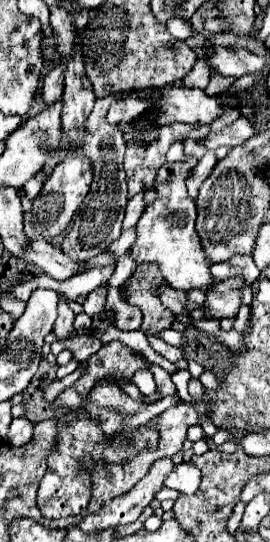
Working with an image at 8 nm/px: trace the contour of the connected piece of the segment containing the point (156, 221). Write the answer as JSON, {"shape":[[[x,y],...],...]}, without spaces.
{"shape":[[[188,157],[184,163],[164,163],[154,179],[154,189],[158,193],[158,197],[146,205],[142,217],[136,223],[136,241],[130,247],[130,255],[136,261],[136,265],[142,263],[156,263],[164,281],[172,287],[172,289],[180,289],[180,291],[188,291],[188,289],[202,289],[208,291],[208,287],[212,287],[216,281],[210,275],[210,263],[204,259],[204,249],[200,247],[200,239],[198,233],[194,229],[196,223],[196,205],[194,201],[188,197],[186,193],[186,183],[184,177],[186,173],[196,165],[196,159]]]}

